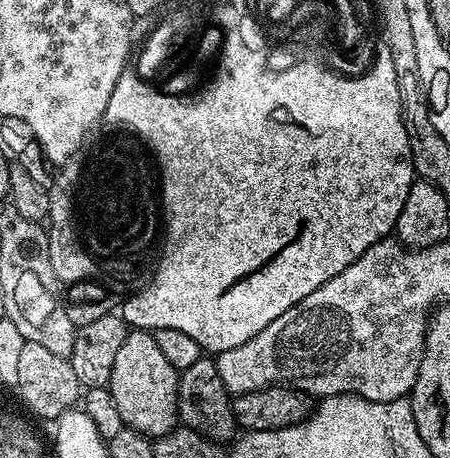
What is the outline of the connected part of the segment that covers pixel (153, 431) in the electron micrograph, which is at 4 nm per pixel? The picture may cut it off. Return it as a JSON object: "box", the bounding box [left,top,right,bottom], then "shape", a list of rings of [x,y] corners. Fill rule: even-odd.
{"box":[108,329,179,440],"shape":[[[131,329],[120,344],[116,358],[112,360],[112,376],[108,387],[112,400],[116,400],[116,408],[120,408],[123,423],[151,440],[179,425],[178,376],[179,371],[168,364],[168,359],[160,353],[153,333]]]}

